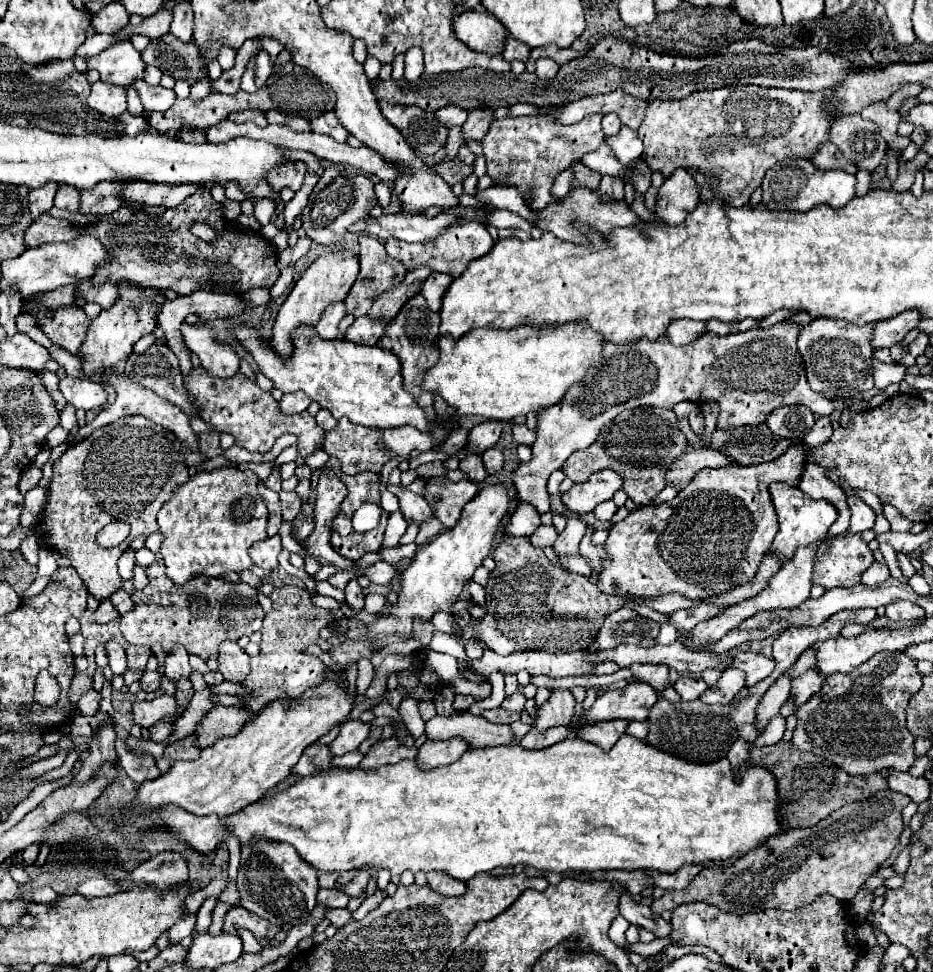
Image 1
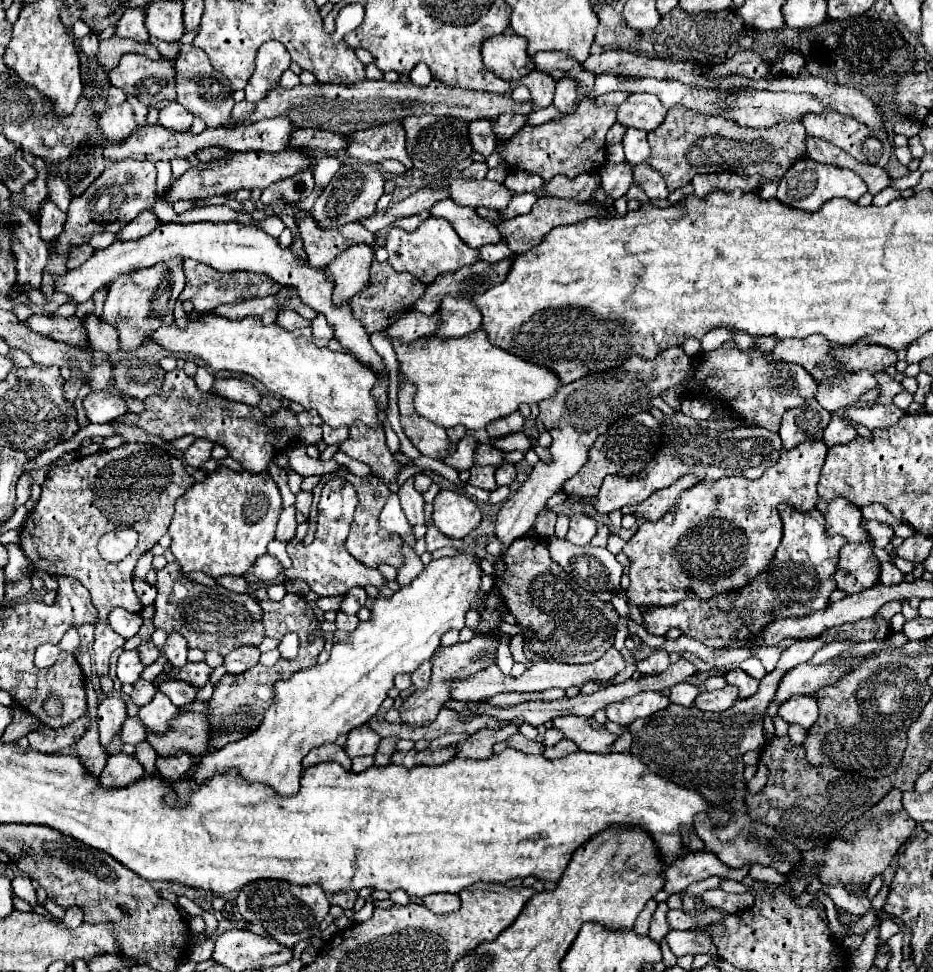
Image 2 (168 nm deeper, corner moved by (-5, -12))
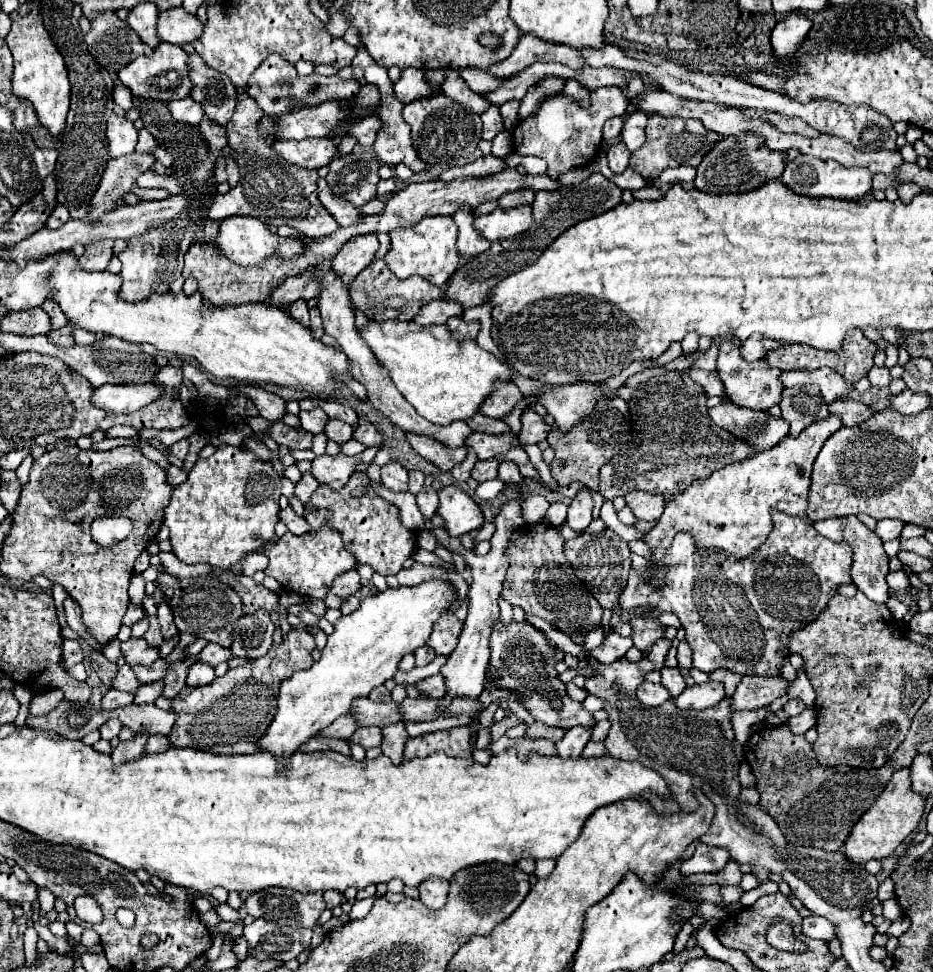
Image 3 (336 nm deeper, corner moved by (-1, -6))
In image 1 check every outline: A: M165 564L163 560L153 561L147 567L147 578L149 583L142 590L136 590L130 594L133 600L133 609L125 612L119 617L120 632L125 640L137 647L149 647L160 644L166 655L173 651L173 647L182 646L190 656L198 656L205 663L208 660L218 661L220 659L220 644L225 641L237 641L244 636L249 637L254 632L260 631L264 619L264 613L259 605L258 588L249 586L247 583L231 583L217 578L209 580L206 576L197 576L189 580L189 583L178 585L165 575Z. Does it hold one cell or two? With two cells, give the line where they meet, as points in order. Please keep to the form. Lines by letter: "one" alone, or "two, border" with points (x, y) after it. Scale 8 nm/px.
A: one

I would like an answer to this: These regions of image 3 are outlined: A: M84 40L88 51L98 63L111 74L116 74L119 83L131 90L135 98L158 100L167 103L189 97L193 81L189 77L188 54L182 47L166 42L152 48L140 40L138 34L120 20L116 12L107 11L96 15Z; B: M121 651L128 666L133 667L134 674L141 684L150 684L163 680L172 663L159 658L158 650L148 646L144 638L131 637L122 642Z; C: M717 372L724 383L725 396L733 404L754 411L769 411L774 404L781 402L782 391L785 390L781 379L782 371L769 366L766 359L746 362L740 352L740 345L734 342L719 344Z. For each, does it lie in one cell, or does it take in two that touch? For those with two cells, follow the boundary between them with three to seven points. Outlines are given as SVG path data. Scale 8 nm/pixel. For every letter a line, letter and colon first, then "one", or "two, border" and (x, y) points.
A: two, border (153, 48), (150, 55), (135, 57), (126, 63), (116, 74)
B: two, border (158, 657), (149, 665), (132, 666)
C: one

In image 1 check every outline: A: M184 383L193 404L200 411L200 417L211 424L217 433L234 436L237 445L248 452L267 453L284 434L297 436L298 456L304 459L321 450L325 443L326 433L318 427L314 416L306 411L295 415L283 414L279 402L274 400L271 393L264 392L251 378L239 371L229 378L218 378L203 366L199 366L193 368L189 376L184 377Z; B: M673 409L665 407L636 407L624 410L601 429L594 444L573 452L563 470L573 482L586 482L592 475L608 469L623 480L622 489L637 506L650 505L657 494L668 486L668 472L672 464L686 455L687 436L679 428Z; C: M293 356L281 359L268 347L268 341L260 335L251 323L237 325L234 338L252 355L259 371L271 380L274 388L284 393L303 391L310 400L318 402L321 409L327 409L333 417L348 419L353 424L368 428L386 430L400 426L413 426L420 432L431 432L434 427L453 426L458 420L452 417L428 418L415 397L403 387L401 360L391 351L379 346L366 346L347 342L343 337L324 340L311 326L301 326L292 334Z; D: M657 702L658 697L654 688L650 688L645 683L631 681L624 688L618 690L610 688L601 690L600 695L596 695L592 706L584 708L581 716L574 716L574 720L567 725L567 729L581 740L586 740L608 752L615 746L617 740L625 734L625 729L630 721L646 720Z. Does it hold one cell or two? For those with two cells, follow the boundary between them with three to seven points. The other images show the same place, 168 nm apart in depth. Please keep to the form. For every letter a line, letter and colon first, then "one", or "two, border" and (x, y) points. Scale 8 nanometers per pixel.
A: one
B: one
C: one
D: two, border (629, 721), (621, 718), (610, 719), (607, 722), (582, 726), (574, 733)

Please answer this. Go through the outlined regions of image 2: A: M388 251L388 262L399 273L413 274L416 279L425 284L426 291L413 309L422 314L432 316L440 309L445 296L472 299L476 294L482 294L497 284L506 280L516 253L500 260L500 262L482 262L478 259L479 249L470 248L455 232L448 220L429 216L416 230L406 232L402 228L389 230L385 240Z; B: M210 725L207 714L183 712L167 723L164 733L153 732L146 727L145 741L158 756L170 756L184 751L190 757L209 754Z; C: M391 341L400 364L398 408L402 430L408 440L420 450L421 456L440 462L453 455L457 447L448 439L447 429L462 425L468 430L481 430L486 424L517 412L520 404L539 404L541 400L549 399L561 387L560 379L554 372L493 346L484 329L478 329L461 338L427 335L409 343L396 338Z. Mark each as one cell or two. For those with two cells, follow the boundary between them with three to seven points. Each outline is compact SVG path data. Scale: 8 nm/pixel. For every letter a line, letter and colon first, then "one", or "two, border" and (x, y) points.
A: two, border (478, 261), (462, 266), (455, 271), (442, 273), (426, 287)
B: one
C: two, border (400, 375), (414, 388), (412, 398), (414, 410), (425, 419), (446, 429)

